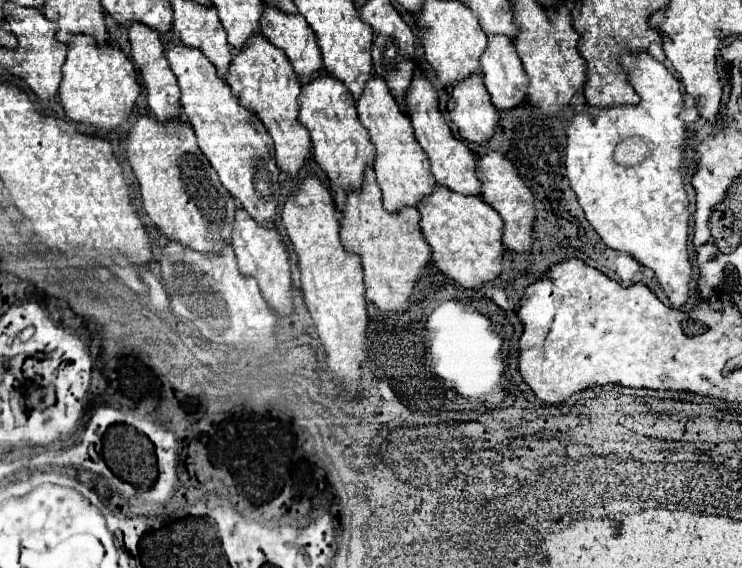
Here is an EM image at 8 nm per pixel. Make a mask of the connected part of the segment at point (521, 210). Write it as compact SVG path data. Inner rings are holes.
M487 153L477 159L477 177L481 181L481 195L483 199L501 215L503 219L503 245L511 251L527 251L533 243L533 217L535 217L535 205L533 205L533 193L525 185L525 181L519 177L515 165L507 161L501 153Z

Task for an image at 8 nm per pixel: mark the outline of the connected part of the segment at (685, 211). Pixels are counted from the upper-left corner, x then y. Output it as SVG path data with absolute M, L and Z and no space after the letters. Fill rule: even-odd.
M647 51L621 53L621 67L625 69L627 81L639 95L637 105L615 105L615 107L595 107L583 105L583 111L575 113L565 129L567 133L567 177L577 195L587 221L599 233L603 243L615 251L625 251L635 257L641 265L649 267L659 279L665 295L671 299L673 307L681 307L689 297L691 263L687 251L689 239L689 199L683 189L683 177L679 173L683 163L685 145L685 123L681 119L681 83L679 79ZM627 137L641 137L649 145L649 155L635 167L623 167L613 161L613 151L619 141Z

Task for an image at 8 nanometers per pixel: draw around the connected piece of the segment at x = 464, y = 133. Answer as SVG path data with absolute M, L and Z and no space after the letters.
M479 73L467 77L467 81L459 81L459 85L453 87L447 109L461 137L475 143L487 141L499 121L499 111L491 103L491 95L487 93L483 75Z

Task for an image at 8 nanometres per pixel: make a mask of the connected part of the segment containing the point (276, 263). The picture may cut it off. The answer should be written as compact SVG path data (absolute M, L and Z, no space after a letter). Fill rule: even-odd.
M237 207L231 245L233 245L233 251L237 253L237 263L239 263L241 273L257 279L265 301L279 313L291 313L293 301L291 301L289 253L281 241L281 235L277 233L277 229L269 227L269 225L259 225L243 207Z

